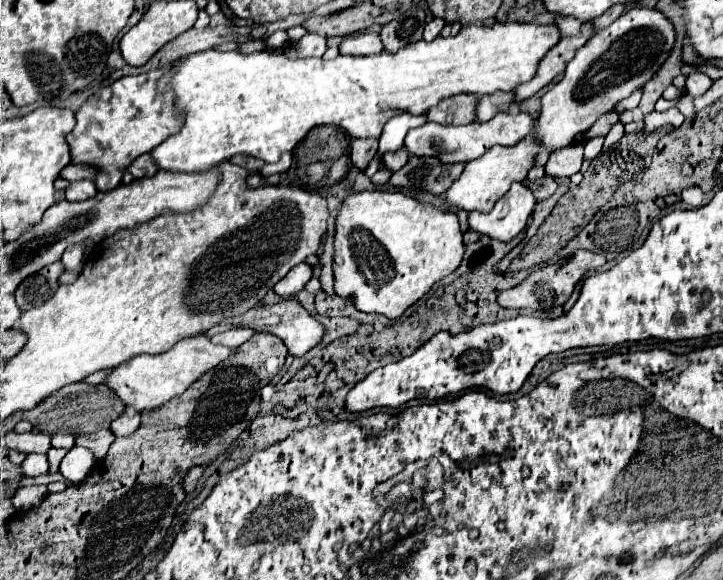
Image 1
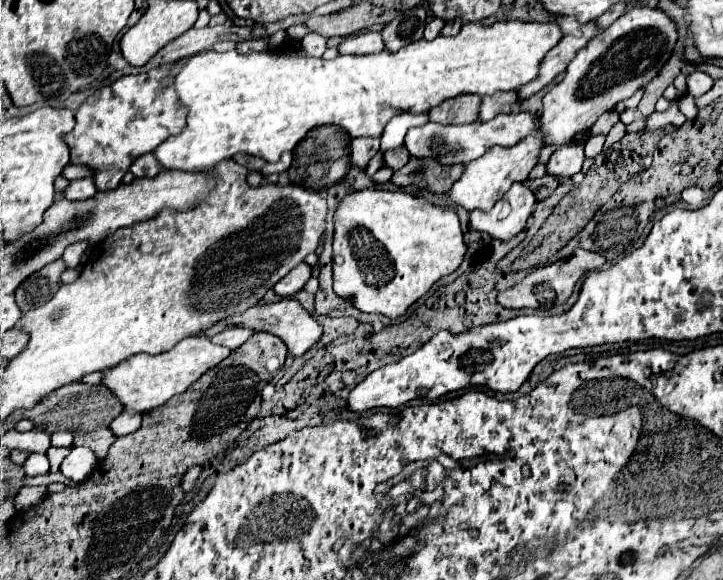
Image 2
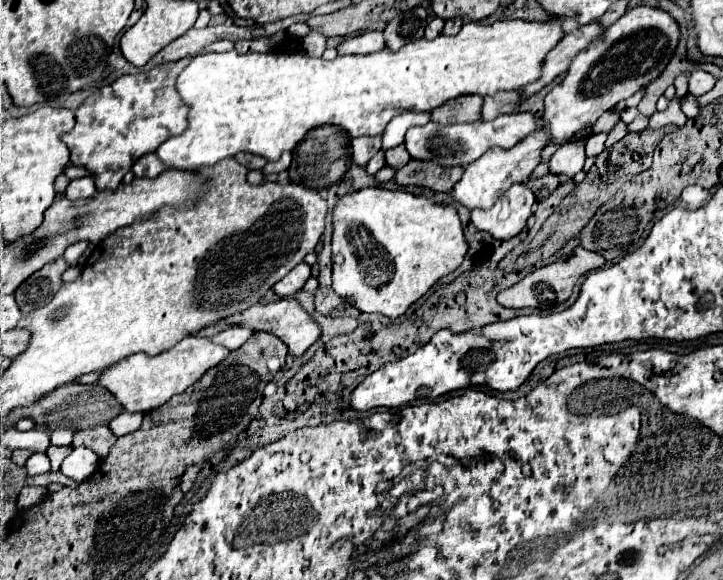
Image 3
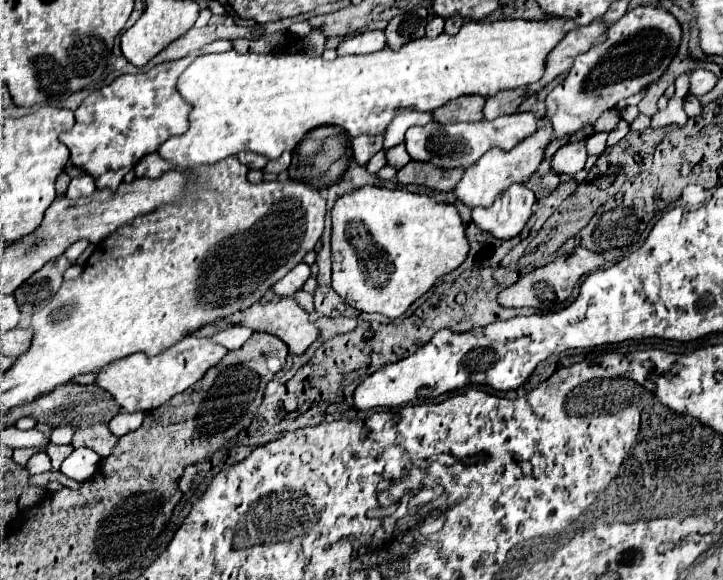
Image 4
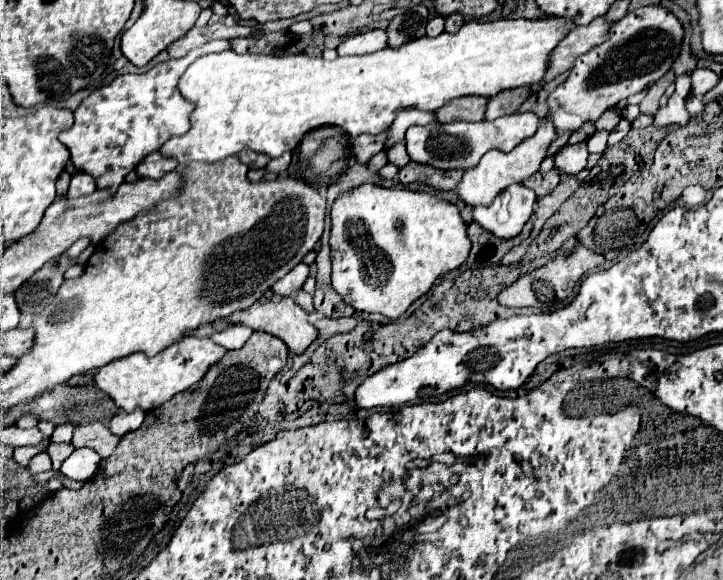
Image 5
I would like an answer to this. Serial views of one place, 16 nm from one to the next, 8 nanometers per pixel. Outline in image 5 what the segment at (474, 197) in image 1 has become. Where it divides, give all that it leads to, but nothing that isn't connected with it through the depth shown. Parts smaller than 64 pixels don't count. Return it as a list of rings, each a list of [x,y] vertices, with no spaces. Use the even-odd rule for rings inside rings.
[[[542,120],[538,126],[538,132],[534,136],[526,138],[524,142],[520,142],[512,152],[500,152],[500,150],[486,152],[476,166],[472,166],[464,172],[460,184],[456,186],[458,198],[472,208],[474,206],[488,206],[500,192],[504,192],[504,188],[508,188],[514,182],[526,182],[538,170],[538,166],[544,160],[546,150],[548,150],[552,140],[554,140],[552,122]]]

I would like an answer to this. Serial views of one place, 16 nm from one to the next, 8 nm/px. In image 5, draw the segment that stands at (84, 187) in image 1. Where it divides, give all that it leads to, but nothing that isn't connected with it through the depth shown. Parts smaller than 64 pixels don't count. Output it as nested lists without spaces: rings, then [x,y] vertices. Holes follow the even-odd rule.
[[[78,174],[78,176],[72,178],[66,196],[74,200],[74,198],[80,198],[80,196],[88,196],[88,194],[92,194],[94,190],[96,190],[96,186],[94,186],[94,178],[88,176],[88,174]]]

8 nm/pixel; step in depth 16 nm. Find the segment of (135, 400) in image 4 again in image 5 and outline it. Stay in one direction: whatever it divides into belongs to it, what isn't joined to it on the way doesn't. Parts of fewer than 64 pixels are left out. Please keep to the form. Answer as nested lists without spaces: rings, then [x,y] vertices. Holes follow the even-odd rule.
[[[184,336],[180,342],[172,344],[170,348],[162,350],[156,356],[146,354],[132,354],[128,358],[120,358],[114,364],[108,364],[106,368],[100,368],[94,384],[104,390],[124,412],[134,412],[138,408],[152,410],[160,404],[168,402],[174,394],[184,392],[202,376],[206,370],[220,362],[220,358],[226,354],[226,348],[220,348],[210,338],[196,338],[196,336]]]

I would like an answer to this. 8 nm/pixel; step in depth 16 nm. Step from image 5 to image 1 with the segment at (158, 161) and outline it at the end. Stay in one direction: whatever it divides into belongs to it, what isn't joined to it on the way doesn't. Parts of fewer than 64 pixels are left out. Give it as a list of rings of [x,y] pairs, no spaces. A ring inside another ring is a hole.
[[[142,154],[140,158],[136,158],[128,168],[126,172],[130,172],[134,178],[142,178],[142,176],[154,176],[158,170],[154,168],[154,164],[150,162],[150,156]]]

